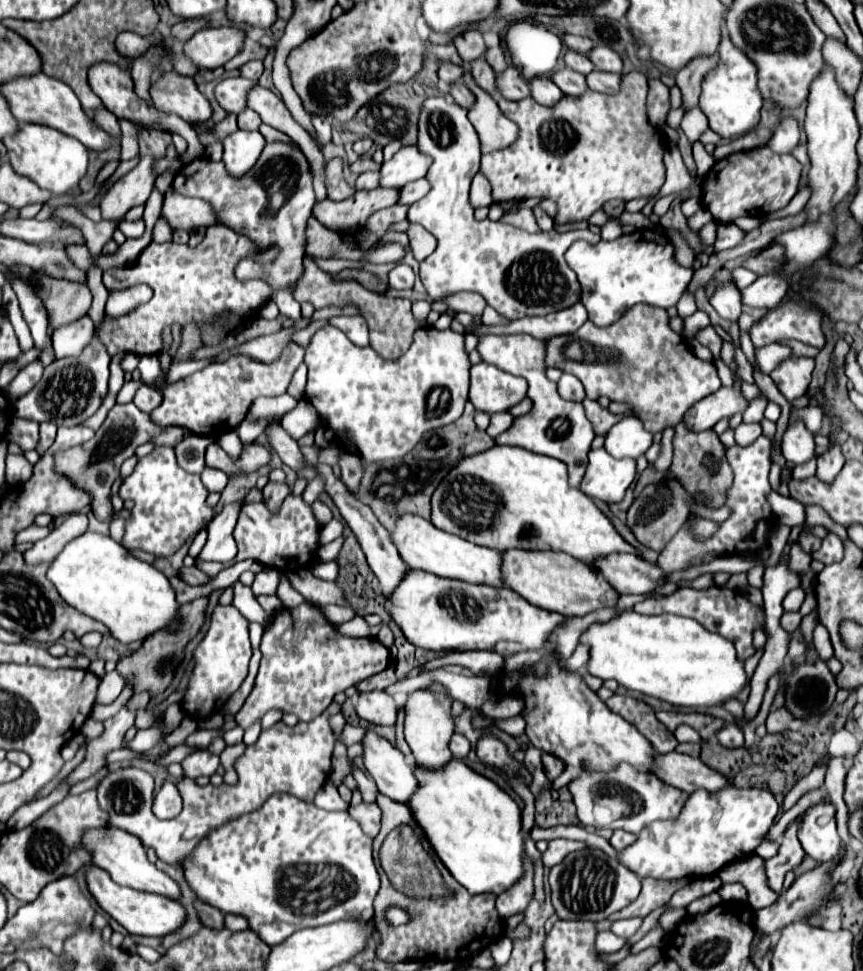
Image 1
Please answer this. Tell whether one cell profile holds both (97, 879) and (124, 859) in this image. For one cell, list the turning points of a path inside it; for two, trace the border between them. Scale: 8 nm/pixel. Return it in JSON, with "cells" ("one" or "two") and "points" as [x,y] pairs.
{"cells":"two","points":[[91,864],[107,871],[111,879],[119,885],[138,889],[139,891],[158,893],[159,895],[178,900]]}

